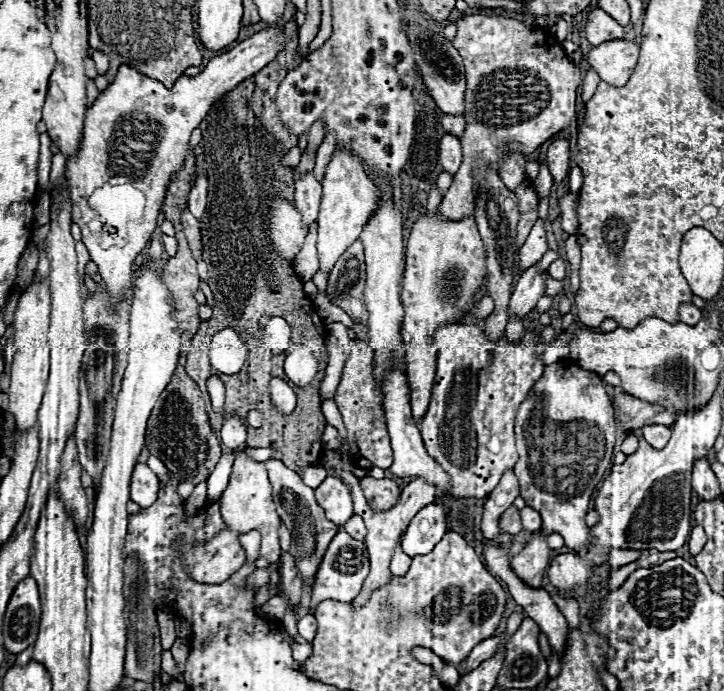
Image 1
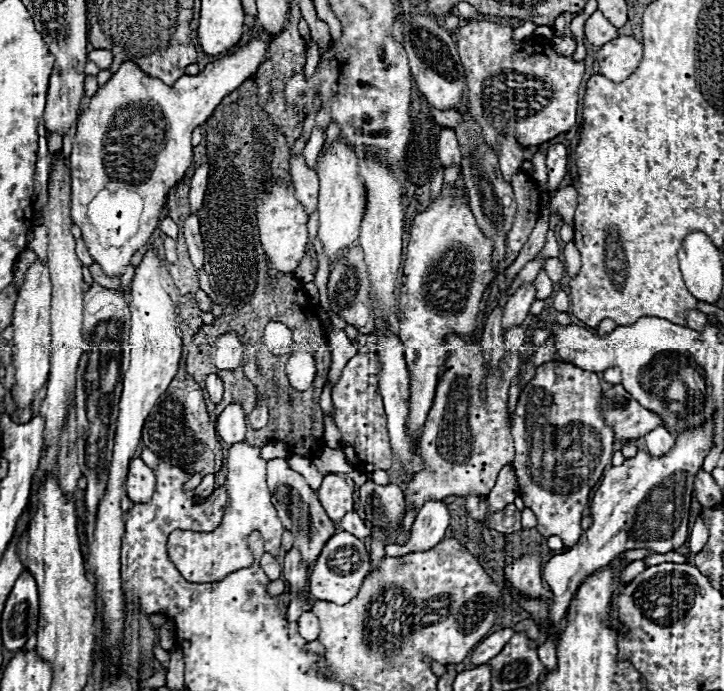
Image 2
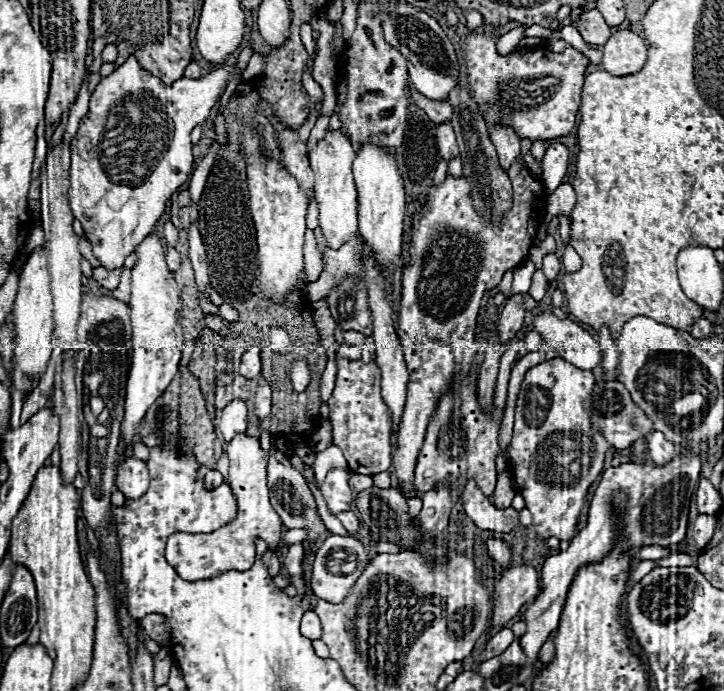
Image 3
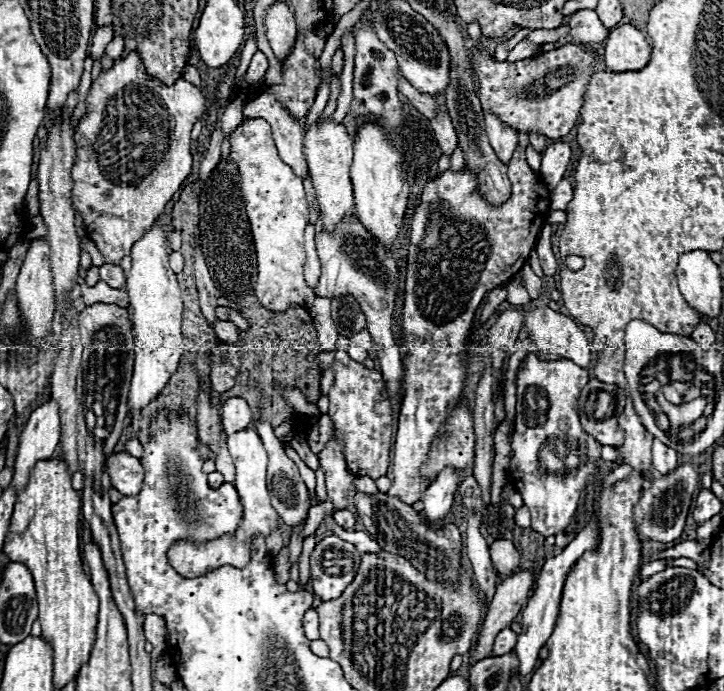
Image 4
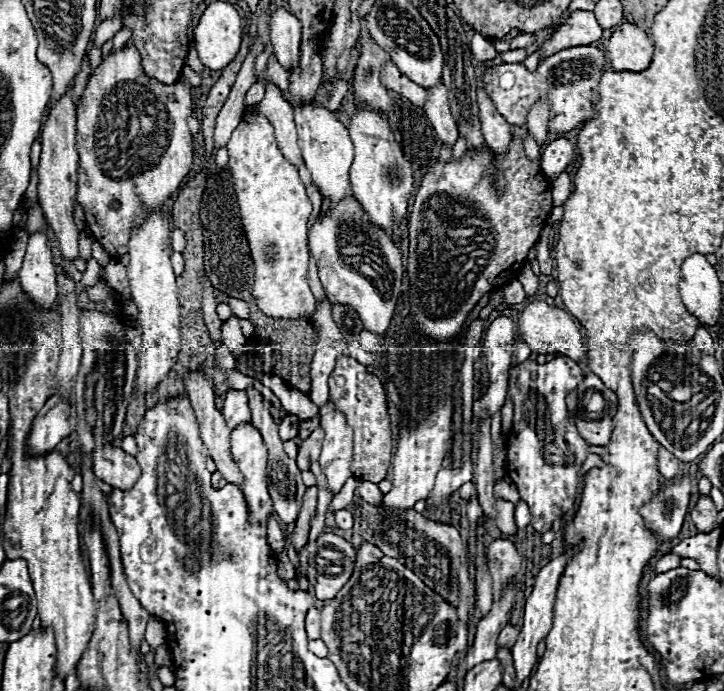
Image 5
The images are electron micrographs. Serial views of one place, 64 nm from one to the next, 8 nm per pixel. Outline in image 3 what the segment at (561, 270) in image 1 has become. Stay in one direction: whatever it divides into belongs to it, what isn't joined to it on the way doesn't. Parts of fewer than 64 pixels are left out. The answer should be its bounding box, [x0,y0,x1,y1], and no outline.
[542,254,560,280]

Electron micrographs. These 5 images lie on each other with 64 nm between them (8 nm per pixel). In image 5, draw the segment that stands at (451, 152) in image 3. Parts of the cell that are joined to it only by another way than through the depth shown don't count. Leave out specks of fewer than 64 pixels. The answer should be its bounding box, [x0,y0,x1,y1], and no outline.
[426,84,458,146]

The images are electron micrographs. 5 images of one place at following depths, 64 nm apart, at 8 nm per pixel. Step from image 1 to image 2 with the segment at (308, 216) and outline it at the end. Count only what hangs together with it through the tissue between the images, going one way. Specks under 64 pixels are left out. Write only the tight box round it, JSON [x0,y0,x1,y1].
[290,154,320,216]

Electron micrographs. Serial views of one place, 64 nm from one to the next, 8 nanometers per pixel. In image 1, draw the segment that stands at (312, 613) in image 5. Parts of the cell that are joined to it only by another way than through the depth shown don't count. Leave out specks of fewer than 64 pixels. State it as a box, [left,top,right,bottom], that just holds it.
[298,614,316,642]

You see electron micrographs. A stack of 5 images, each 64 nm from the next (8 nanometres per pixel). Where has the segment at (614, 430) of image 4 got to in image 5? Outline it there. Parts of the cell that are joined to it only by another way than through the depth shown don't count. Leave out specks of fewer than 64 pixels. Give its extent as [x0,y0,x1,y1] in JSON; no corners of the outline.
[574,414,614,446]

